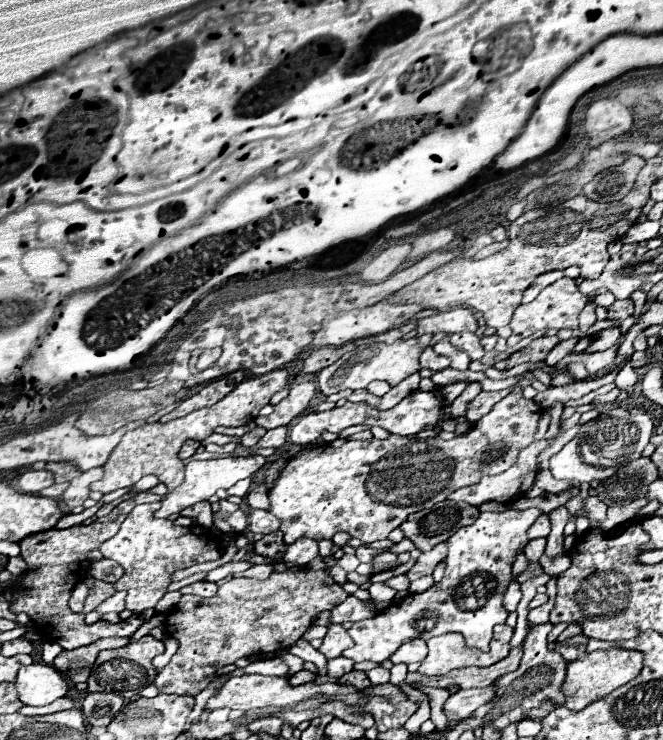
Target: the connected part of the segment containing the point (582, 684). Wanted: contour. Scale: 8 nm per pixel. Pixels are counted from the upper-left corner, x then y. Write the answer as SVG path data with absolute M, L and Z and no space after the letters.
M610 648L610 650L596 650L592 654L584 654L574 662L568 662L566 678L562 684L564 694L564 706L570 710L582 710L590 702L598 700L600 696L606 696L608 692L624 686L626 682L634 680L638 672L642 670L642 652L630 652L622 648Z

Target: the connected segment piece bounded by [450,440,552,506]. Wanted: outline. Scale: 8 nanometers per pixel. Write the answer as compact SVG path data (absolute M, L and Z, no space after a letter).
M552 440L532 442L526 450L520 452L516 464L510 466L510 470L496 474L496 476L484 476L478 484L452 492L450 500L480 506L490 500L510 504L518 498L522 498L532 488L534 478L538 474L538 460L536 458L550 442Z

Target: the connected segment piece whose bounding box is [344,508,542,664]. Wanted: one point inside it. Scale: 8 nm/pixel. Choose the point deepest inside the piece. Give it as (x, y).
(479, 566)

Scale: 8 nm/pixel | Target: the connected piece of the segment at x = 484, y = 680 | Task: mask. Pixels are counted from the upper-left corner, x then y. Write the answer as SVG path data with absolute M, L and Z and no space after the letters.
M514 646L504 660L500 660L488 668L466 666L466 668L458 668L458 670L452 670L442 676L422 676L420 672L410 672L406 682L408 684L410 682L426 684L426 686L434 686L434 688L446 688L450 684L458 684L458 686L462 686L462 690L486 688L486 686L494 684L500 676L516 670L520 664L520 658L522 658L522 646Z

